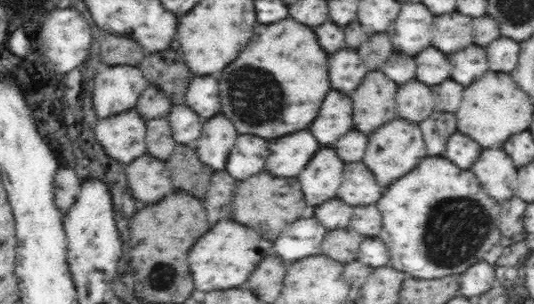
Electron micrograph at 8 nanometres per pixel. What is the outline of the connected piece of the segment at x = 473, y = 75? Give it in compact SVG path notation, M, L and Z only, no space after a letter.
M468 46L456 54L448 54L448 58L452 64L452 78L464 86L470 86L490 70L486 52L480 46Z

